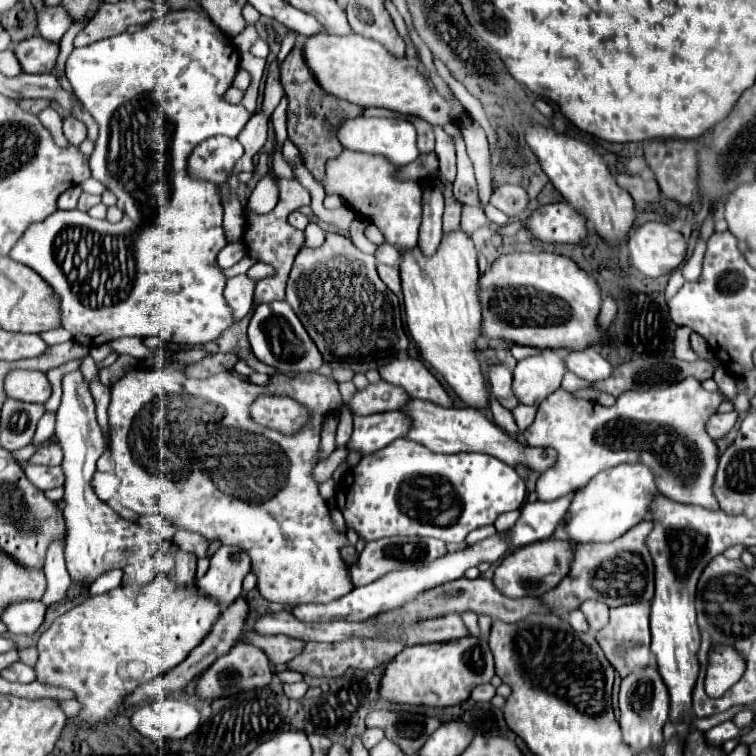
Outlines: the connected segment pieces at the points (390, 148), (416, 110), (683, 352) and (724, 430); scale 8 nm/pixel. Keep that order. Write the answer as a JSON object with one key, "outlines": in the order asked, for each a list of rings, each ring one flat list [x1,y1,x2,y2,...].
{"outlines":[[[356,117,346,121,338,129,338,139,346,149,352,151,362,151,362,153,378,153,390,159,394,165,404,167,412,163,418,157,418,147,416,147,416,129,408,121,400,119,384,119,384,117]],[[320,33,316,37,308,37,304,45,306,63,326,93,344,97,346,101,352,101,364,109,384,107,426,119,428,123,440,127,448,123,460,123,466,115,464,105,456,97,448,99,432,87,430,71,418,57,394,57,378,41,356,33,344,37]],[[680,327,678,333,676,333,676,341,673,341,674,355,679,360,684,360,688,362,698,360,698,355,692,351,690,347,690,329,688,327]],[[730,411,730,413,716,413,716,415,712,415,712,417,708,419,706,431,710,433,712,439,720,439,720,437,728,435,728,433,734,429,736,421,738,421,736,411]]]}

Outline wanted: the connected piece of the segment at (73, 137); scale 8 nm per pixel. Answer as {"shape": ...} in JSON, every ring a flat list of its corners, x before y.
{"shape":[[64,117,64,137,72,143,72,145,80,145,86,137,86,127,82,121,74,119,74,117]]}

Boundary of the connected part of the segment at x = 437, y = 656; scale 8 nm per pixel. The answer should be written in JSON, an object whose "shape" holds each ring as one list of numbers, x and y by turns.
{"shape":[[462,637,446,643,414,645,400,651,388,665,382,677,382,697,412,705,450,707,466,701,474,687,490,683,494,677,494,661,486,639]]}

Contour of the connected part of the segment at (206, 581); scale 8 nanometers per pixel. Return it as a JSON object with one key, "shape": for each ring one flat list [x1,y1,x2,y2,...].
{"shape":[[222,545,210,557,208,573,196,581,198,591,226,609,242,595,242,579,250,571,250,559,242,549]]}

